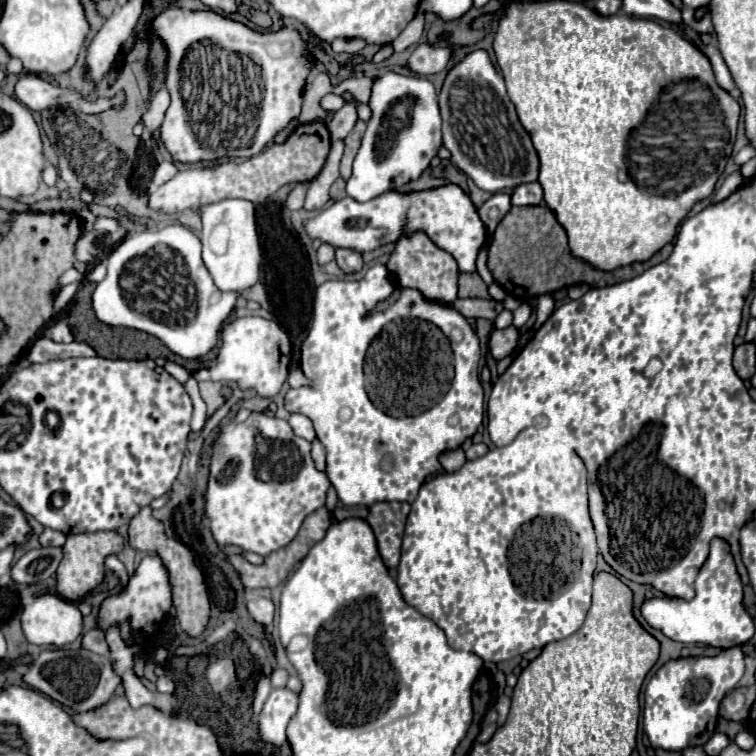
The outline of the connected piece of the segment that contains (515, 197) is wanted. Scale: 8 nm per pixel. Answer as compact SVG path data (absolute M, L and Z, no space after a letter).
M522 183L512 191L512 205L538 205L542 203L542 187L534 183Z

